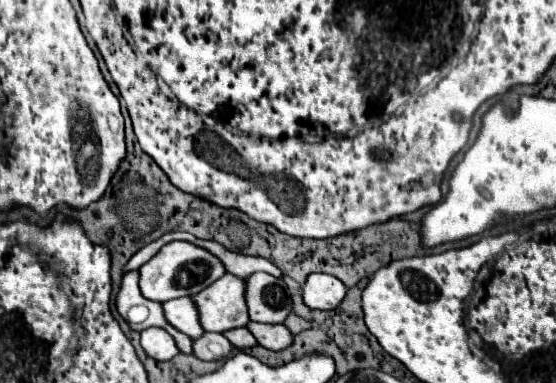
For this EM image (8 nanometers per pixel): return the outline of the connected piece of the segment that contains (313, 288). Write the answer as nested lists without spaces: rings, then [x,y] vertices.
[[[312,274],[302,286],[302,300],[312,310],[334,310],[346,296],[346,286],[330,274]]]

